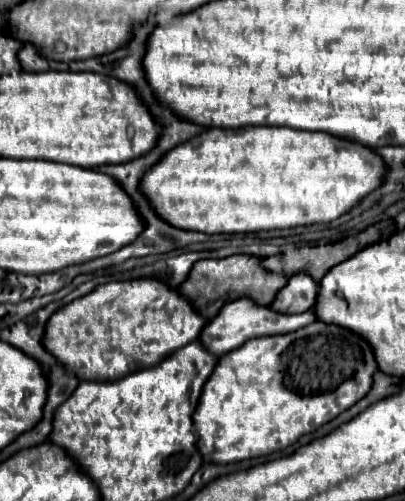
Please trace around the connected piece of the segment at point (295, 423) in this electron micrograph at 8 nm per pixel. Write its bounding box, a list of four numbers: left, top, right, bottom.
[194,322,378,464]

